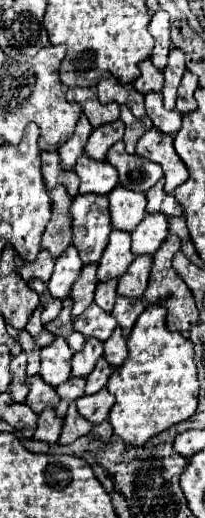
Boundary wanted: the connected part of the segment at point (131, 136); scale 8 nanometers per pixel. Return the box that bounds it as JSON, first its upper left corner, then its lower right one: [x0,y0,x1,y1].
[121,106,153,154]

